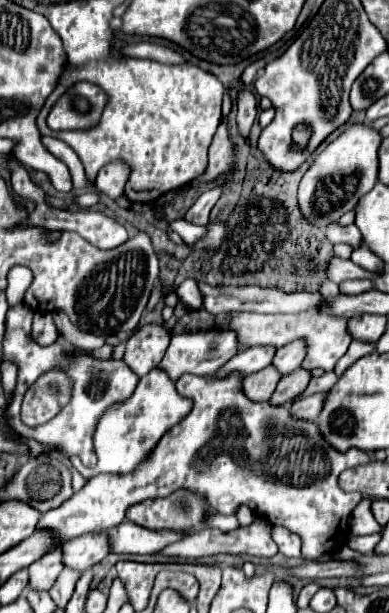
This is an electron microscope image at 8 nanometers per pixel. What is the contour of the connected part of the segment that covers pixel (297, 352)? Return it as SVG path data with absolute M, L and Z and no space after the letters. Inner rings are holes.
M291 342L291 346L283 346L275 352L271 364L277 368L281 376L287 376L293 370L297 370L301 362L303 362L303 342Z

